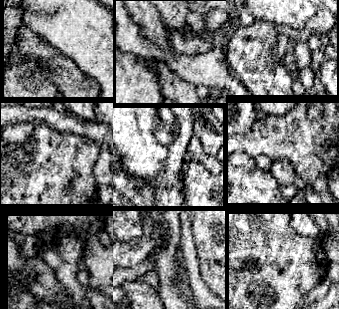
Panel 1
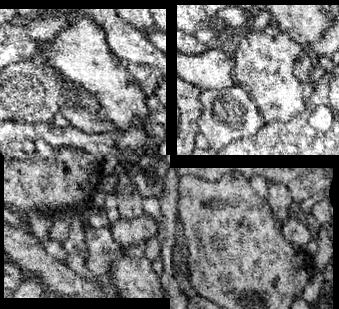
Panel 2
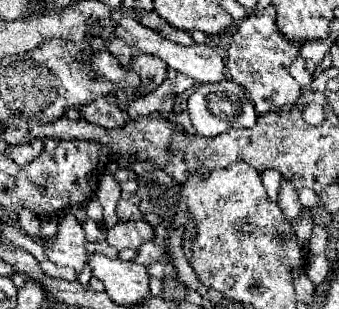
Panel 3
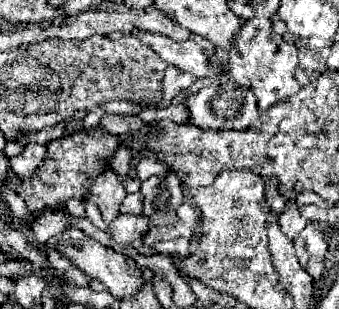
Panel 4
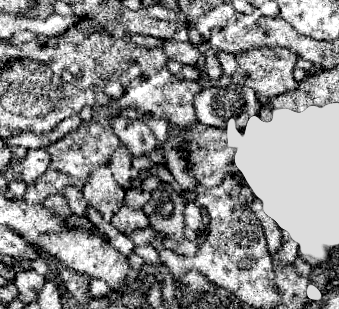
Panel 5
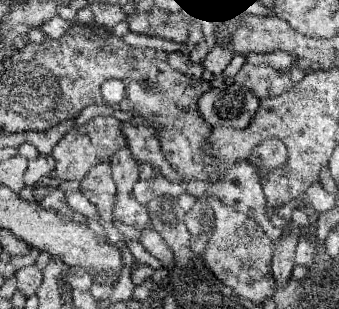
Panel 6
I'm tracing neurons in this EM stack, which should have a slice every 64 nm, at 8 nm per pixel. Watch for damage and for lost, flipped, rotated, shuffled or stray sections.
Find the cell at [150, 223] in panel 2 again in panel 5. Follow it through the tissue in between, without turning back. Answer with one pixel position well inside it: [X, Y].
[126, 221]

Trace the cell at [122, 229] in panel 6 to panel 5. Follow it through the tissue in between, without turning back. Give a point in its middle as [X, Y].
[141, 237]

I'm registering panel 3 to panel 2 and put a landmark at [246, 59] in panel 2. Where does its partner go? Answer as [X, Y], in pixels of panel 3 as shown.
[239, 55]

